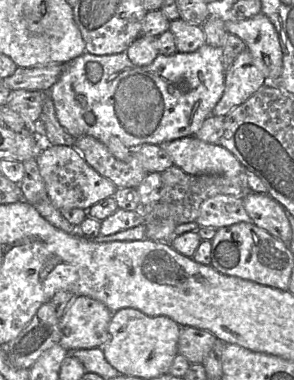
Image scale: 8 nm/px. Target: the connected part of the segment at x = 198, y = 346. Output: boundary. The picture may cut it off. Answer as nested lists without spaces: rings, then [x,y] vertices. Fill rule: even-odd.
[[[181,326],[178,338],[178,353],[190,363],[202,364],[217,338],[207,330]]]

